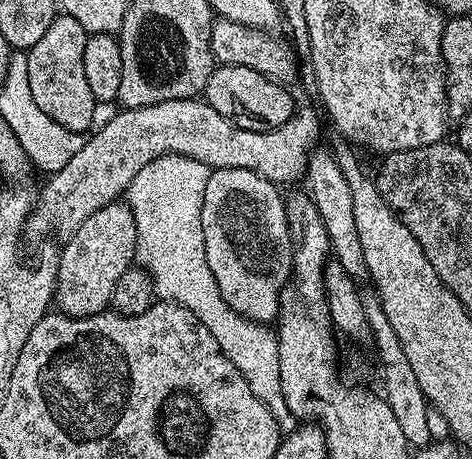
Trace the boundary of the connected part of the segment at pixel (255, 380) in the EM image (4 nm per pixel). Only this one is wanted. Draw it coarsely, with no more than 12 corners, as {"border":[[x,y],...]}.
{"border":[[155,158],[127,203],[136,263],[182,304],[288,434],[277,333],[219,294],[201,215],[211,169]]}

